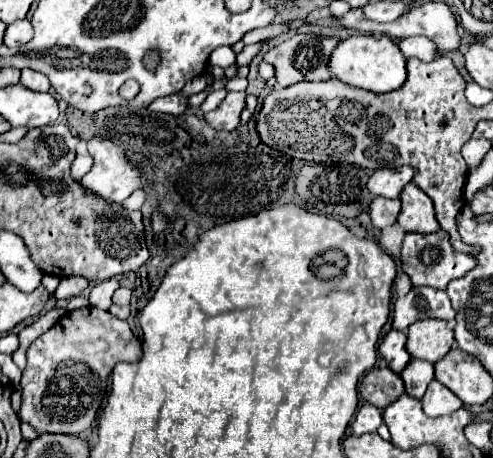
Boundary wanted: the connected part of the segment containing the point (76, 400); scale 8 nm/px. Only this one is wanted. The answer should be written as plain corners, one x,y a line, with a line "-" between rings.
83,307
75,311
67,311
49,331
37,337
29,351
27,351
27,367
23,369
21,377
21,391
23,391
23,405
19,409
19,419
29,423
37,433
81,433
87,431
97,411
103,405
107,395
109,375
115,363
119,361
139,361
143,355
139,339
133,335
127,321
117,319
109,311
97,307

